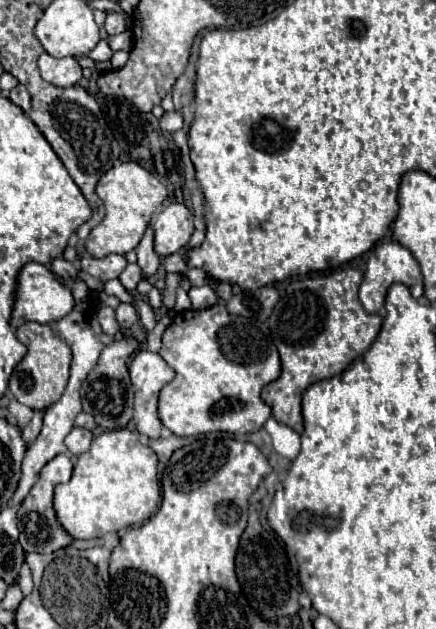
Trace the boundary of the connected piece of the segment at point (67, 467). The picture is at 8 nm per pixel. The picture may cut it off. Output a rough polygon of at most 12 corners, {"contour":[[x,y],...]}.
{"contour":[[67,454],[49,460],[17,510],[23,550],[51,554],[71,544],[53,510],[69,482]]}

